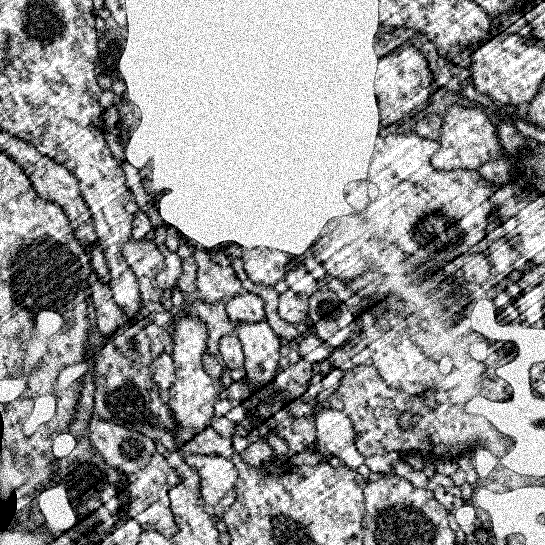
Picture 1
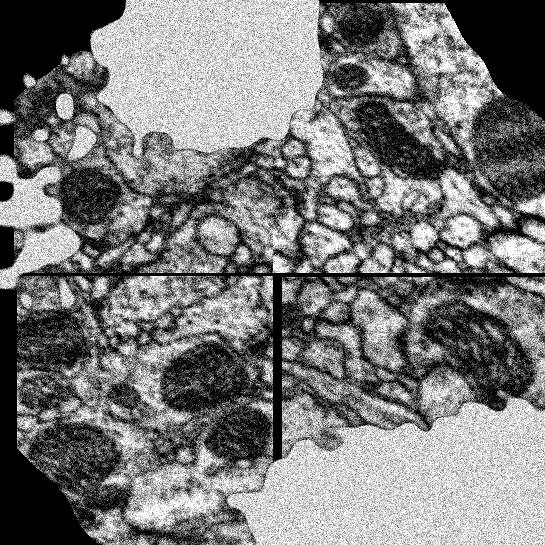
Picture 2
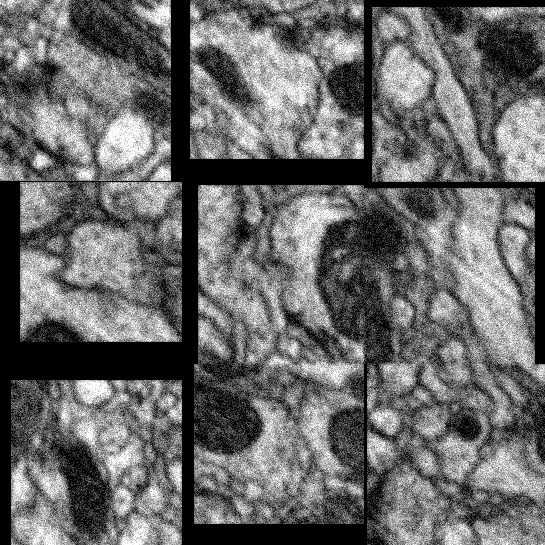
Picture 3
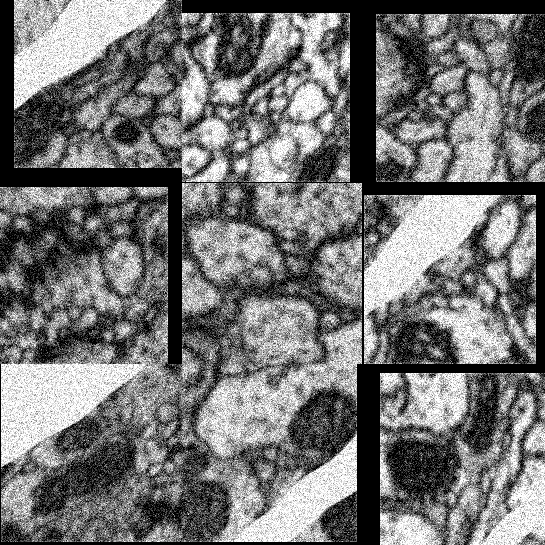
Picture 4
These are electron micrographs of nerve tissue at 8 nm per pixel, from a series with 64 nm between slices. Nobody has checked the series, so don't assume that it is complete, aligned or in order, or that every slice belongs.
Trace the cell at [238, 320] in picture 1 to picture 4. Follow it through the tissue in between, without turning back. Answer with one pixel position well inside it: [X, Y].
[189, 159]

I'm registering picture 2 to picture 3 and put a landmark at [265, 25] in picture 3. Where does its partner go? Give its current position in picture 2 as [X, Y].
[200, 186]

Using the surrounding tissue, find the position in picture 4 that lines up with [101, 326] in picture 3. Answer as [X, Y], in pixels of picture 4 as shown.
[282, 398]

